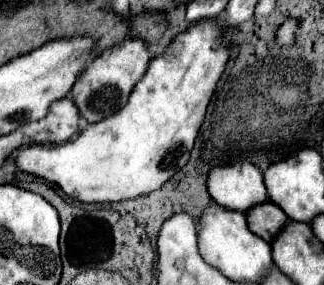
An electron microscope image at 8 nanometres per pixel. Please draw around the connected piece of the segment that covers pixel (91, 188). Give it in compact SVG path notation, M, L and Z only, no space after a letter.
M205 20L205 24L193 24L193 28L177 34L163 54L151 60L147 74L135 84L125 108L101 122L87 124L87 128L75 140L53 146L37 144L23 148L17 156L19 168L61 186L67 196L81 202L119 202L161 188L177 170L181 170L181 166L187 164L195 138L205 120L207 104L225 70L229 54L231 48L223 42L221 28L213 20Z

